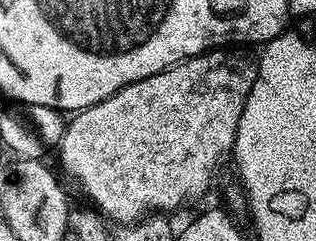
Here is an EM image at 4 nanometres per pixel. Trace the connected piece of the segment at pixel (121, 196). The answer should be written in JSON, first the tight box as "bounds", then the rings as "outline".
{"bounds":[60,49,258,223],"outline":[[[211,49],[202,55],[194,55],[183,63],[178,63],[166,71],[156,73],[152,77],[144,77],[144,81],[136,81],[124,89],[120,89],[112,97],[100,101],[96,105],[86,107],[77,112],[67,122],[60,144],[62,151],[62,167],[82,186],[82,191],[91,199],[93,206],[108,219],[117,223],[137,223],[155,213],[171,213],[185,203],[194,203],[214,183],[218,170],[225,159],[231,158],[234,149],[234,138],[240,125],[240,113],[244,113],[244,105],[248,101],[248,93],[252,93],[252,85],[258,76],[258,64],[253,58],[241,55],[238,49]]]}

